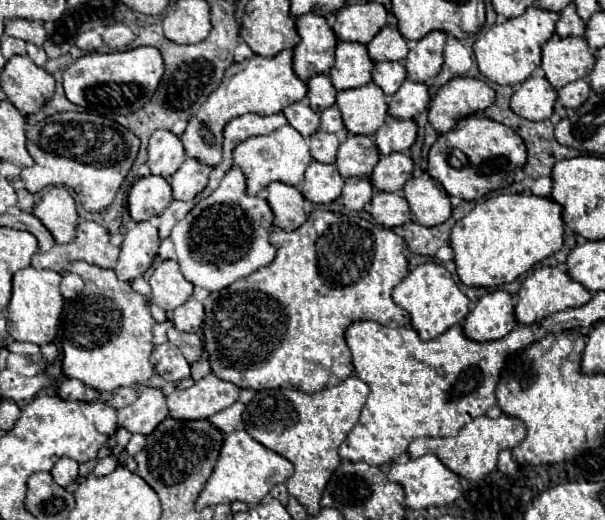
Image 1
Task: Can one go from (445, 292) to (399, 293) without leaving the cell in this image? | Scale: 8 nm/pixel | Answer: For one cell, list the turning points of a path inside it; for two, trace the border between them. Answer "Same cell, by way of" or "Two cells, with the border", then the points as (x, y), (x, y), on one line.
Same cell, by way of (436, 297), (413, 287)

